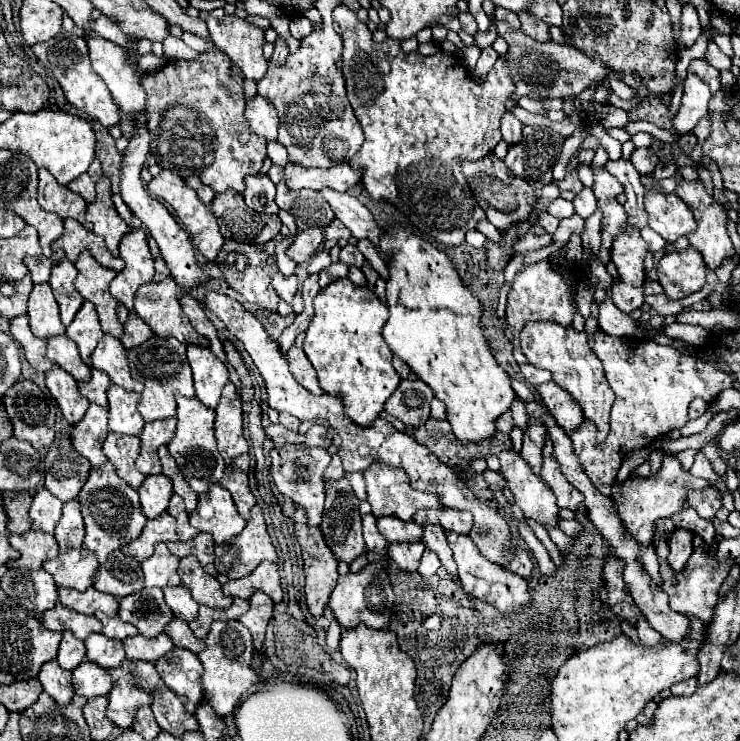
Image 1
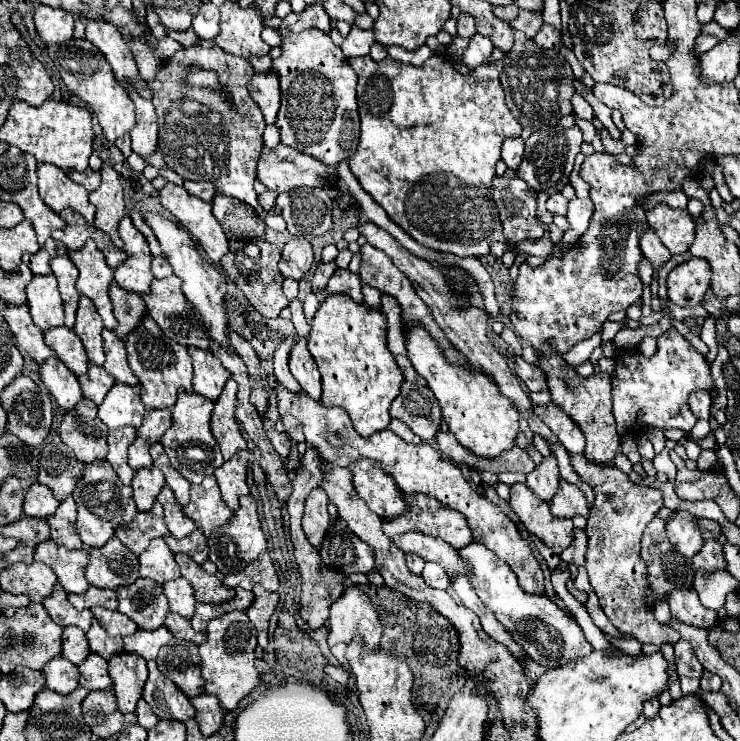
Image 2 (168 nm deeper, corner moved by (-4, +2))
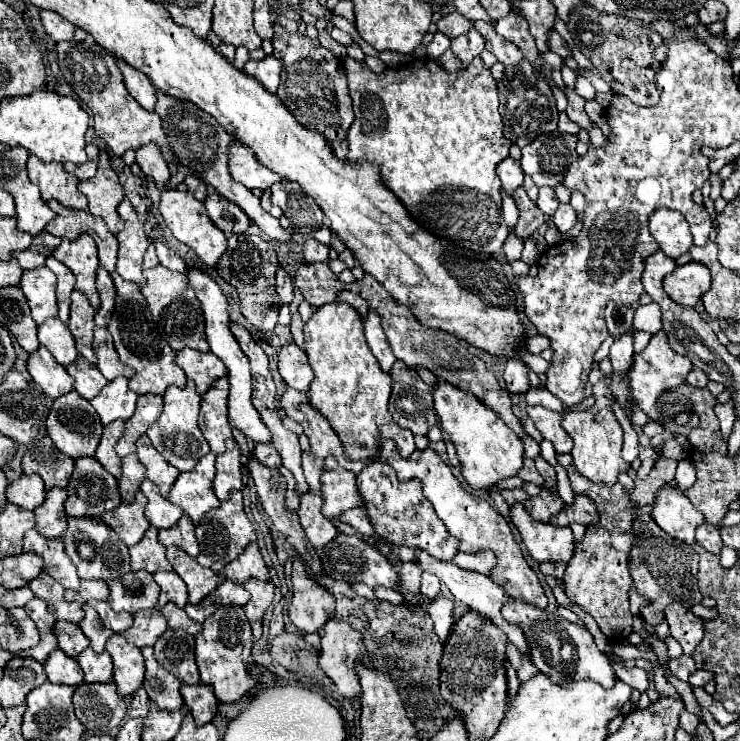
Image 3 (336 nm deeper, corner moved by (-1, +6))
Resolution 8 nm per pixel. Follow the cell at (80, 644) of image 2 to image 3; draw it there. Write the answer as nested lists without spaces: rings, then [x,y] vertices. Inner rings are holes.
[[[59,620],[55,624],[55,636],[59,638],[59,648],[67,654],[67,656],[73,656],[77,658],[87,646],[89,646],[89,640],[87,636],[81,632],[81,628],[73,622],[65,622],[65,620]]]

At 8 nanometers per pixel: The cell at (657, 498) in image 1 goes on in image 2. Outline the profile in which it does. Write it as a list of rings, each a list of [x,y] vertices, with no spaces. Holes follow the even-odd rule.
[[[582,454],[570,456],[574,472],[590,484],[594,490],[594,504],[586,522],[588,552],[586,552],[586,572],[596,592],[600,606],[608,620],[624,634],[634,636],[642,644],[676,644],[680,640],[674,628],[660,624],[652,612],[644,606],[644,590],[648,588],[646,564],[640,560],[640,538],[648,522],[662,508],[662,492],[636,486],[630,478],[616,466],[594,466],[586,464]]]

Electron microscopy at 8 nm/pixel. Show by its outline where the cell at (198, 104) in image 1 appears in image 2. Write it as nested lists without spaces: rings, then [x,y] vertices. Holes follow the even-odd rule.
[[[202,40],[198,46],[192,46],[188,50],[180,50],[172,60],[168,60],[162,70],[158,72],[154,82],[148,82],[152,88],[152,104],[158,114],[158,126],[160,126],[160,136],[158,136],[158,150],[162,152],[168,168],[178,172],[184,180],[194,180],[194,182],[212,182],[216,186],[218,194],[238,198],[252,206],[260,216],[262,216],[262,206],[258,204],[258,194],[254,192],[254,180],[256,180],[256,164],[260,150],[264,146],[262,142],[262,132],[264,132],[264,120],[260,108],[250,100],[250,94],[246,90],[248,80],[254,76],[254,68],[250,66],[248,60],[226,54],[222,48],[218,48],[212,40]],[[190,66],[200,66],[206,70],[216,70],[218,78],[222,84],[226,84],[226,90],[208,90],[208,88],[192,88],[184,84],[184,78],[190,70]]]

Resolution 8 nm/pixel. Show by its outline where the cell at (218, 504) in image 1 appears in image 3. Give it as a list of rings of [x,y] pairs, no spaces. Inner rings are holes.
[[[209,452],[203,456],[203,460],[199,460],[193,472],[179,474],[179,480],[173,484],[171,494],[167,496],[167,500],[179,506],[195,524],[207,512],[219,508],[219,500],[213,492],[215,472],[215,454]]]

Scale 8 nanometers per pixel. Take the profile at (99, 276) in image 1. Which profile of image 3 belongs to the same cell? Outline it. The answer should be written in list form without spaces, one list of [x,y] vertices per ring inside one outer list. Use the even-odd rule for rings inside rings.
[[[83,232],[77,236],[73,242],[61,240],[59,248],[55,248],[53,256],[61,260],[77,278],[75,290],[87,294],[93,310],[99,310],[99,294],[95,288],[95,278],[97,278],[97,268],[99,268],[99,258],[97,258],[97,244],[95,240]]]

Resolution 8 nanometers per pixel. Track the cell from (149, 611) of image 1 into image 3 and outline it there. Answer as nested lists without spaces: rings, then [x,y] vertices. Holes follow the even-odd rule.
[[[139,570],[139,572],[127,572],[125,576],[117,580],[107,580],[111,596],[109,596],[109,606],[115,612],[141,612],[141,610],[151,610],[157,608],[159,600],[159,586],[153,580],[153,574]]]

